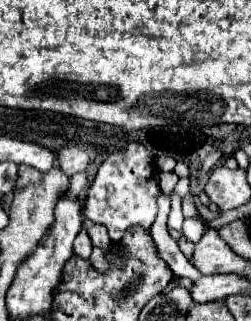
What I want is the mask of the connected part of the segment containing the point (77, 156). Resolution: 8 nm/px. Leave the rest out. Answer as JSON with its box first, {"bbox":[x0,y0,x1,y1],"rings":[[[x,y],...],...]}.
{"bbox":[56,146,90,176],"rings":[[[64,146],[58,150],[56,154],[58,158],[58,166],[60,170],[66,174],[66,176],[72,176],[76,172],[84,172],[90,164],[90,158],[86,152],[82,152],[80,148],[76,146]]]}

